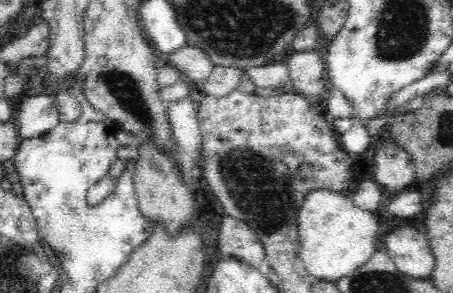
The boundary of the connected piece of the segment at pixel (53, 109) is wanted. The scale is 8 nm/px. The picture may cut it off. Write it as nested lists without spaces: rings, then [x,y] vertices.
[[[50,95],[28,97],[16,113],[16,129],[22,141],[46,137],[52,129],[56,129],[58,123],[62,123],[60,113],[54,103],[54,97]]]

